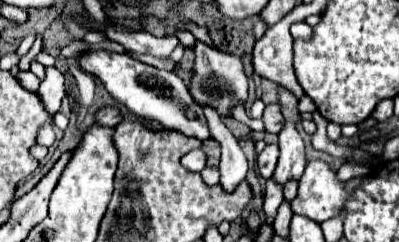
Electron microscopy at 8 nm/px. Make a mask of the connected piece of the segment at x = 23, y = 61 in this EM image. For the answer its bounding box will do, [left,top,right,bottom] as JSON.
[18,34,43,71]

